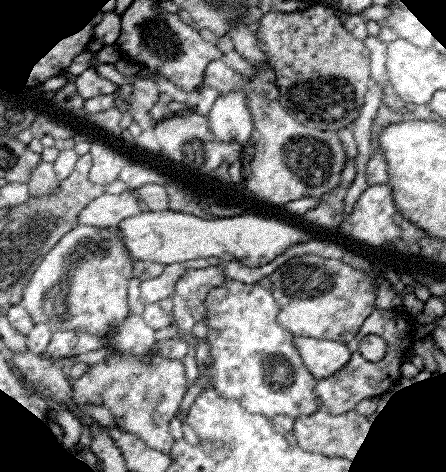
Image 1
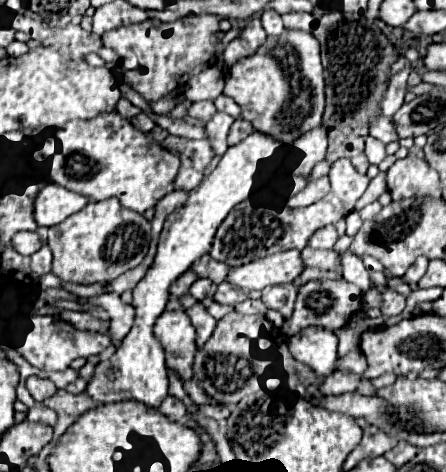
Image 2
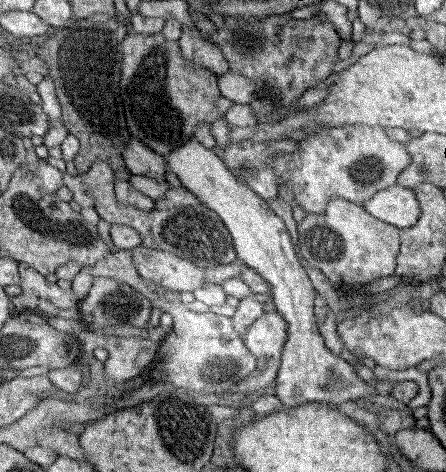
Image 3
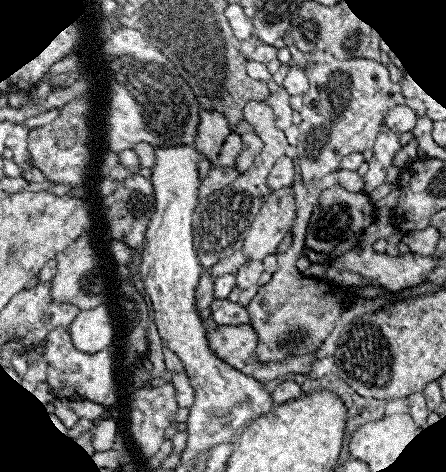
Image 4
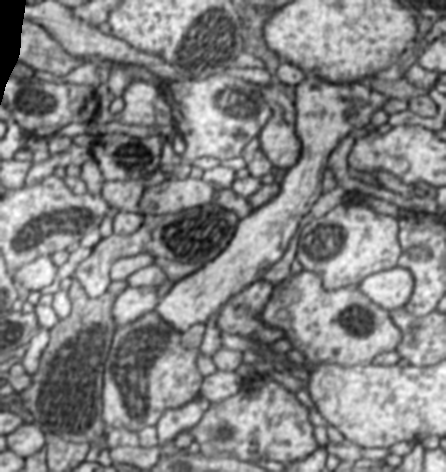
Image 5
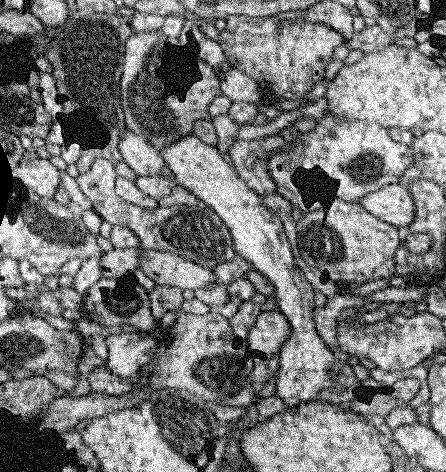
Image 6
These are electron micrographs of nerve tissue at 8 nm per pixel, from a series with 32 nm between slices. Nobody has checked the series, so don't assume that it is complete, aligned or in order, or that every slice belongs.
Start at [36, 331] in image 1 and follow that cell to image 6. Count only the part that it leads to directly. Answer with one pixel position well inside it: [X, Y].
[172, 27]

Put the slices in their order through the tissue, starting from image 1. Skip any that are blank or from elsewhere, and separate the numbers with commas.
1, 2, 6, 5, 3, 4

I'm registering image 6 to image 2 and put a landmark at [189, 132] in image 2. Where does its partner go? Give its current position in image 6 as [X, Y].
[256, 132]

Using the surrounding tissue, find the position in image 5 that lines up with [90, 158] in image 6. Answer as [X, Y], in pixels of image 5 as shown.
[82, 297]

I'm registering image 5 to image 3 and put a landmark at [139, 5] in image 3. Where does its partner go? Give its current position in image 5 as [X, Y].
[112, 455]

